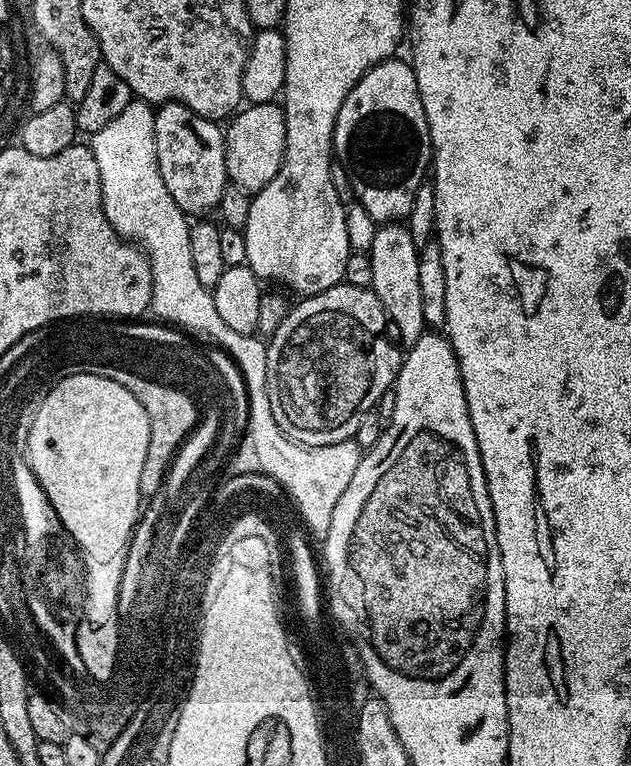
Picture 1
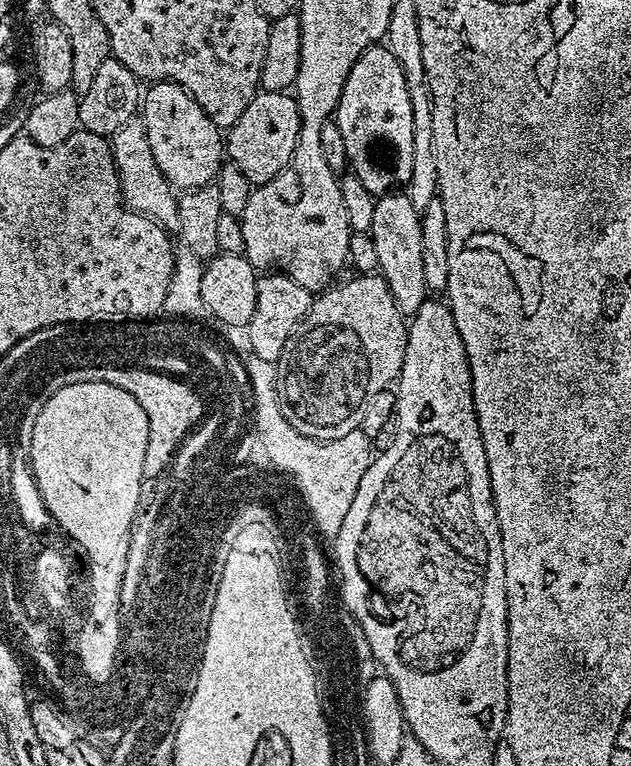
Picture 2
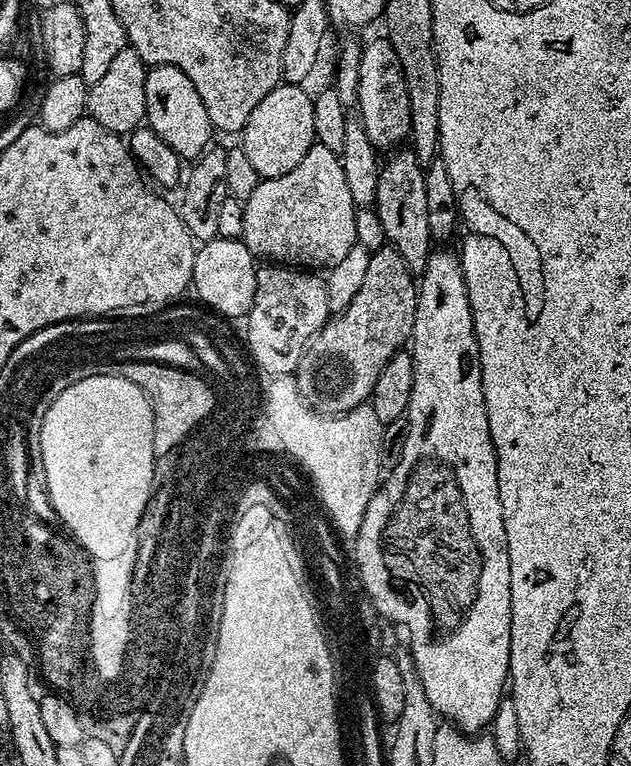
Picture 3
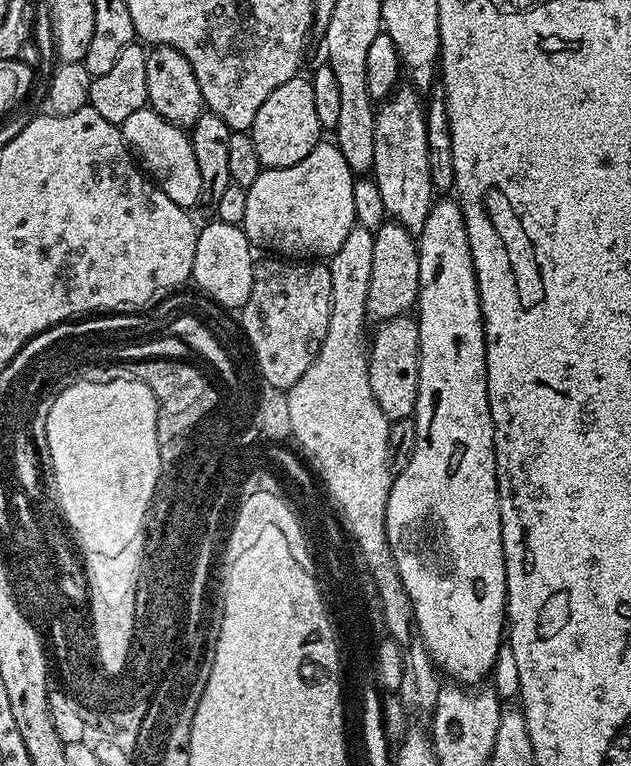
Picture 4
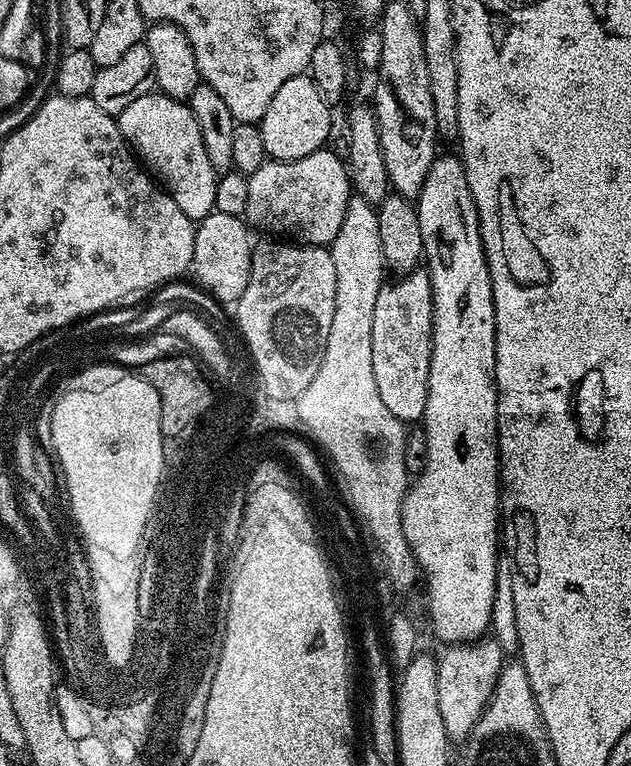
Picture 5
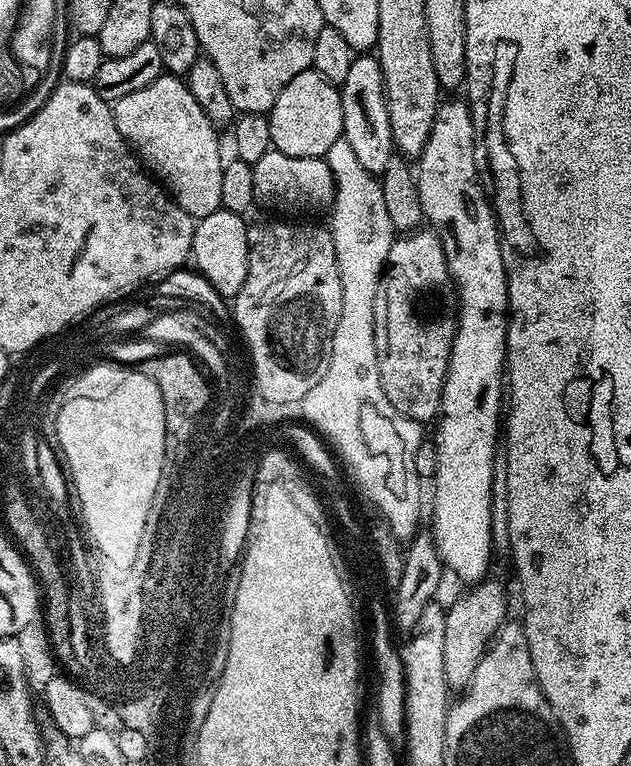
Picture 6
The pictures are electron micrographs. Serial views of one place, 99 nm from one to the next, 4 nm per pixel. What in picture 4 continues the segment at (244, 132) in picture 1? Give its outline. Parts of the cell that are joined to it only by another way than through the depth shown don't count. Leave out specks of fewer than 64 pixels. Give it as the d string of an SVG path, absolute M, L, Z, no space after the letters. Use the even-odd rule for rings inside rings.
M298 74L290 78L290 82L282 82L282 86L278 86L278 90L274 90L274 94L262 102L262 107L254 117L250 135L254 150L258 150L258 158L265 169L288 168L302 162L302 158L306 158L306 154L310 154L310 150L314 150L314 146L322 140L318 113L314 111L314 86L311 79Z

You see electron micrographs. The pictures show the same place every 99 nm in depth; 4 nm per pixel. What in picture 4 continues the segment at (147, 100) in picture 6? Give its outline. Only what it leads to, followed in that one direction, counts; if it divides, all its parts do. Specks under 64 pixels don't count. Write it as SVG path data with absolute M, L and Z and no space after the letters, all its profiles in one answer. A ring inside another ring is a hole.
M150 106L134 110L130 118L120 125L120 133L132 150L132 155L138 161L139 167L154 181L180 208L192 210L199 200L202 200L202 170L198 170L198 161L194 159L194 146L191 135L185 129L174 126L162 118Z

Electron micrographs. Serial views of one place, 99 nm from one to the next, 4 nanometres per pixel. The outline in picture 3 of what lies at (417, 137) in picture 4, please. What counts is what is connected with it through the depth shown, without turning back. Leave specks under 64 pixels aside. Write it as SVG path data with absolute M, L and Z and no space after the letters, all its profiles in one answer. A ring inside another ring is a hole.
M396 150L380 166L378 194L374 205L378 219L382 221L385 241L395 248L404 259L408 271L413 274L423 272L428 253L433 251L434 241L430 234L430 222L426 222L426 182L424 168L416 161L411 150Z

